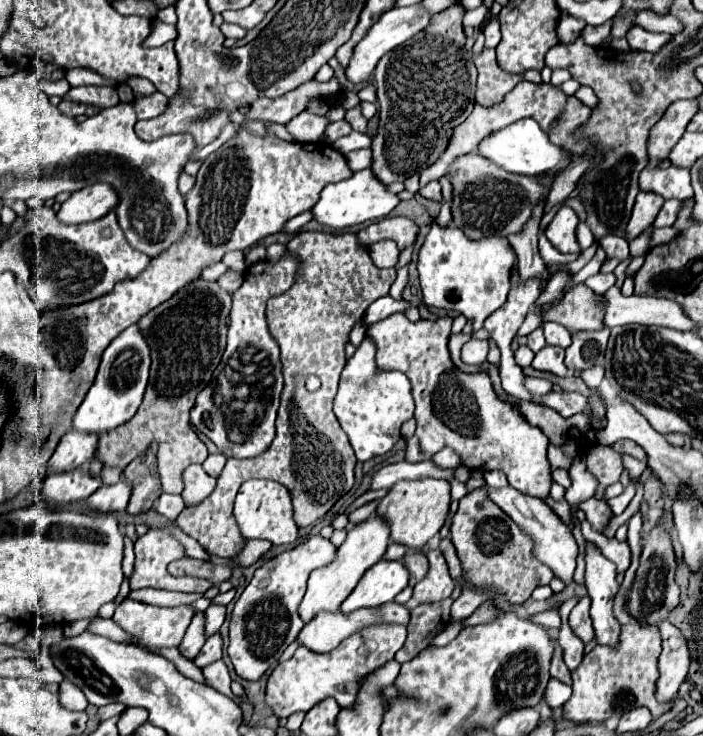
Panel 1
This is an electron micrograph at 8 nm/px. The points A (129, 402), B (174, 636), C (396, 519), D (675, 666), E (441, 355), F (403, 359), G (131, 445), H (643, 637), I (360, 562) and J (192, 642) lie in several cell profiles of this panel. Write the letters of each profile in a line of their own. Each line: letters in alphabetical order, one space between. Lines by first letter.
A
B
C
D
E F
G
H
I
J

